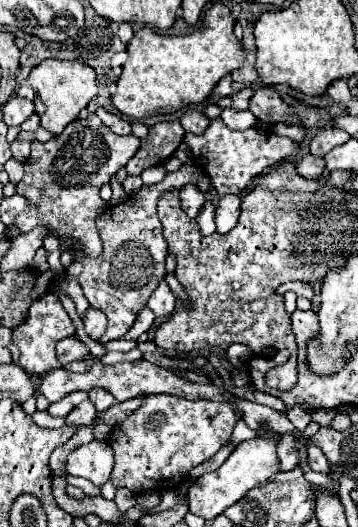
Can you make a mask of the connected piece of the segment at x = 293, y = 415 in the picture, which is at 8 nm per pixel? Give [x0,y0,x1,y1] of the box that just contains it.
[286,406,311,430]

